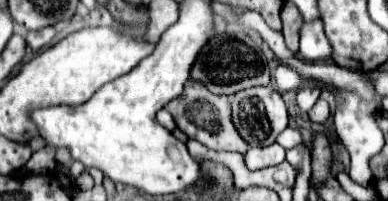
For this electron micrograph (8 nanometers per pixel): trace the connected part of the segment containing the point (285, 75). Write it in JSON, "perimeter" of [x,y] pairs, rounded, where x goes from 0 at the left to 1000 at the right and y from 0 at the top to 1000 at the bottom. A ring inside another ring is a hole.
{"perimeter":[[[722,328],[711,358],[711,418],[716,418],[716,448],[732,458],[732,448],[768,448],[778,428],[778,388],[758,358],[758,348],[742,348],[732,328]]]}

